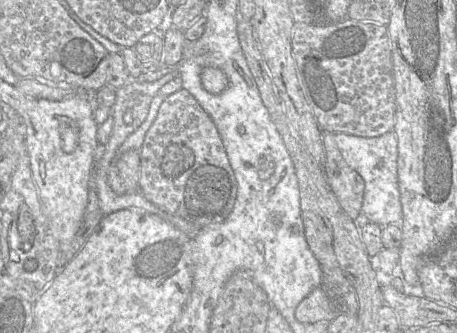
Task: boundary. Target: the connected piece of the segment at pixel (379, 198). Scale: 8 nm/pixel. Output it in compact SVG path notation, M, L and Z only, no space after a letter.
M389 131L377 137L366 138L346 133L335 133L335 140L345 162L364 181L361 207L363 219L381 227L399 224L402 219L402 206L398 186L396 134Z

